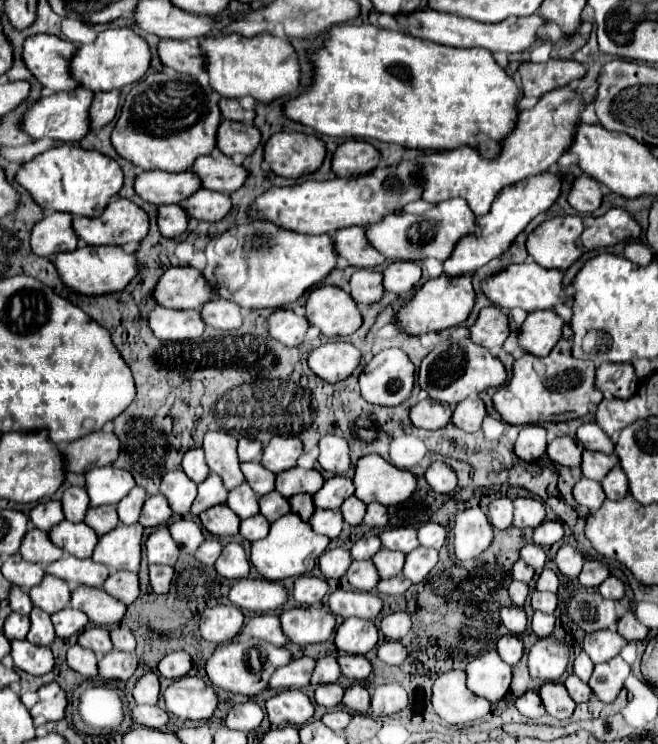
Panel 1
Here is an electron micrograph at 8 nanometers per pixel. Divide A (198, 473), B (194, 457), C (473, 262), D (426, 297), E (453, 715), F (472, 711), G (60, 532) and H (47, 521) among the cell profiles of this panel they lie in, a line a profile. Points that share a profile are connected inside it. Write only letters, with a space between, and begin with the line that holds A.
A B
C
D
E F
G
H

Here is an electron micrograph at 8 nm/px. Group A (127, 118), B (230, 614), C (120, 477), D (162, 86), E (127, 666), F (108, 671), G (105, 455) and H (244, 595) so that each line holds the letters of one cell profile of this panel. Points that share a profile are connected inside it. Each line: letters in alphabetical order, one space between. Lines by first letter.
A D
B
C
E F
G
H

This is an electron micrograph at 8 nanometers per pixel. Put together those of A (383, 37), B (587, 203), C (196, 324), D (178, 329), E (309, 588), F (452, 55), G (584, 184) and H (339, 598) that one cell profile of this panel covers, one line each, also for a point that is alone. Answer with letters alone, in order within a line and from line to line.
A F
B G
C D
E
H

